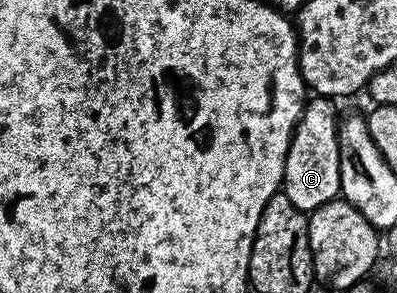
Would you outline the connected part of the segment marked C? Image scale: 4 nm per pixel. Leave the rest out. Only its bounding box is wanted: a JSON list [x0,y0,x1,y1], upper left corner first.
[282,95,341,213]

